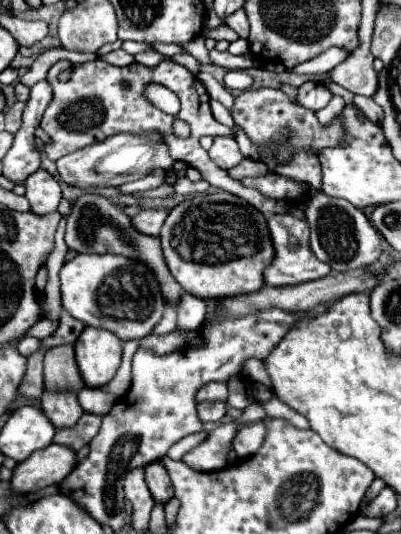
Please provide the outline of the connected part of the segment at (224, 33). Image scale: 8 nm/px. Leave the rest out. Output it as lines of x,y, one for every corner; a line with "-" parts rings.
220,25
220,27
216,27
216,29
210,29
210,31
208,31
208,37
214,39
214,41
222,41
222,39
224,39
224,41
230,41
230,43
238,39
238,35
236,35
230,27
224,27
224,25

